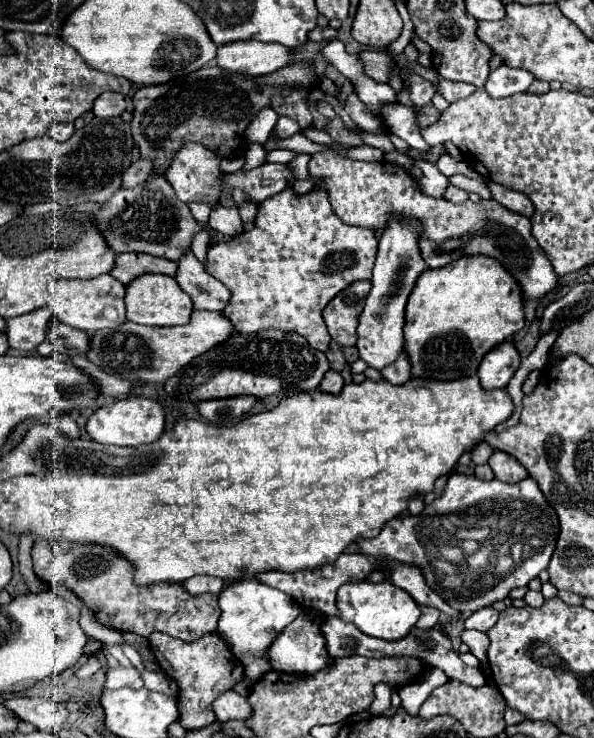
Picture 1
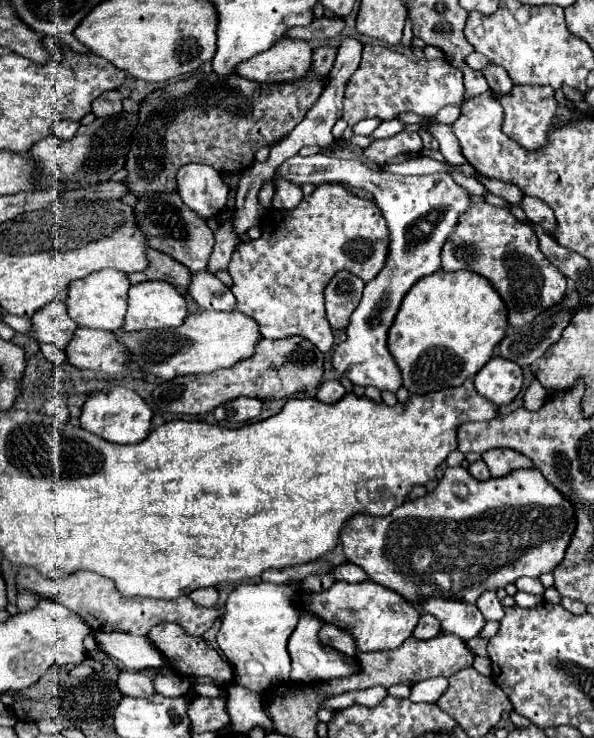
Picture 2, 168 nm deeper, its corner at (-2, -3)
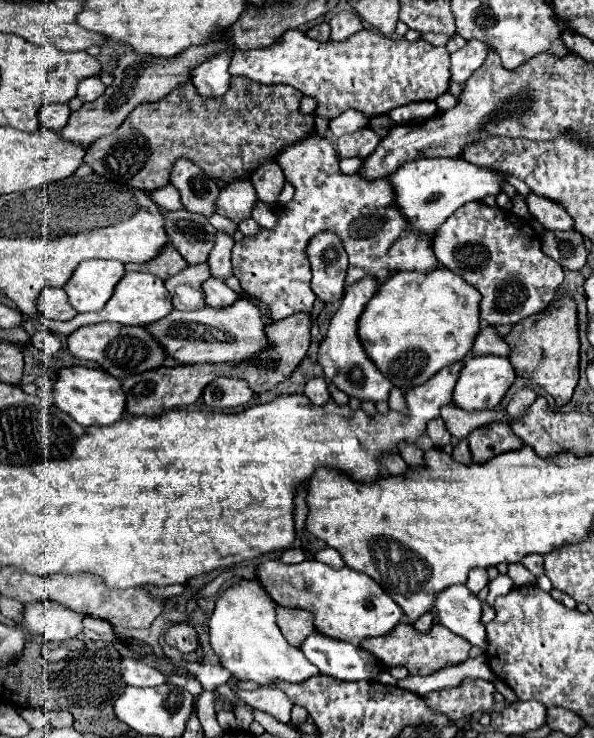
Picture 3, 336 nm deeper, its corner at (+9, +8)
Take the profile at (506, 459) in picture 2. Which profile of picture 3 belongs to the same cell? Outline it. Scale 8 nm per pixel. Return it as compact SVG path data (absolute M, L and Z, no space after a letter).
M492 421L484 427L474 429L468 435L468 443L474 463L484 463L500 453L516 451L524 445L522 439L514 435L510 423L506 421Z

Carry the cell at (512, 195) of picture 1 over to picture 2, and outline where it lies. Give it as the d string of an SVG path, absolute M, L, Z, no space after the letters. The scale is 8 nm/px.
M525 196L521 200L521 208L525 212L525 216L533 222L533 224L539 224L545 232L551 232L555 230L555 216L551 212L551 208L539 200L539 198L533 198L533 196Z

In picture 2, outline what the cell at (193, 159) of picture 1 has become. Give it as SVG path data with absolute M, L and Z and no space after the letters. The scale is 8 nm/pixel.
M185 164L177 172L177 192L183 202L201 218L217 216L229 196L221 174L207 164Z

